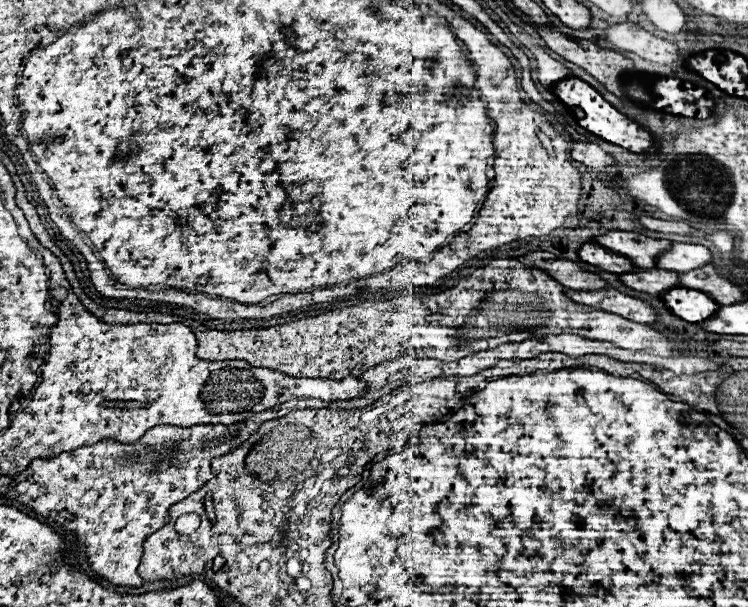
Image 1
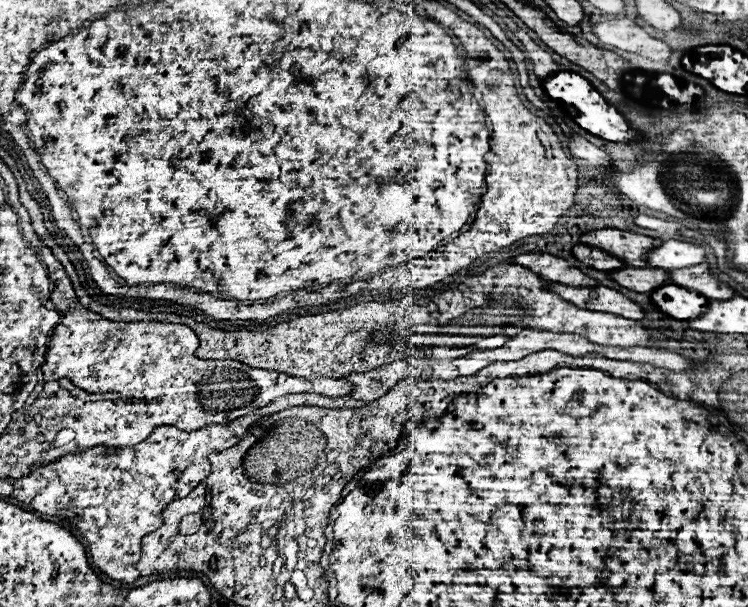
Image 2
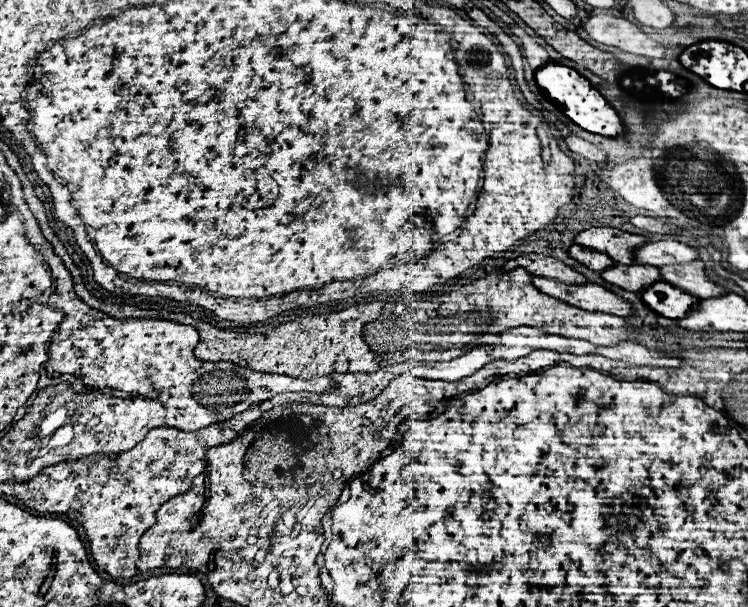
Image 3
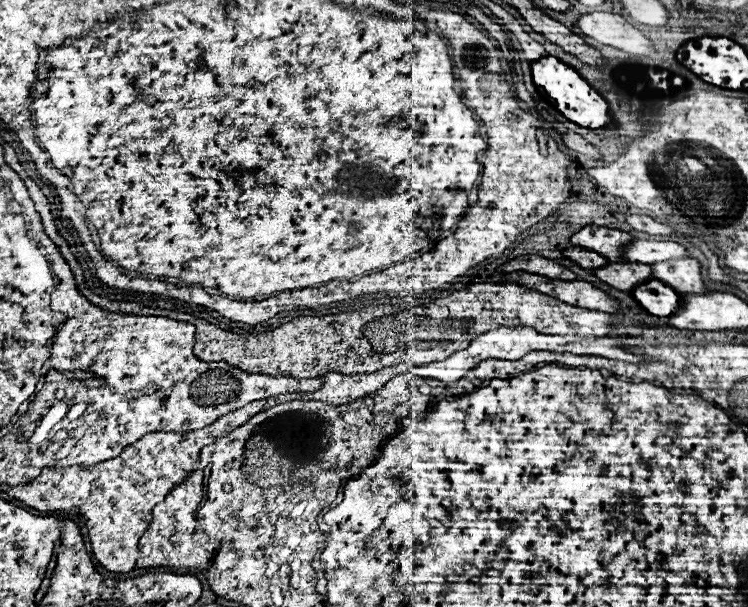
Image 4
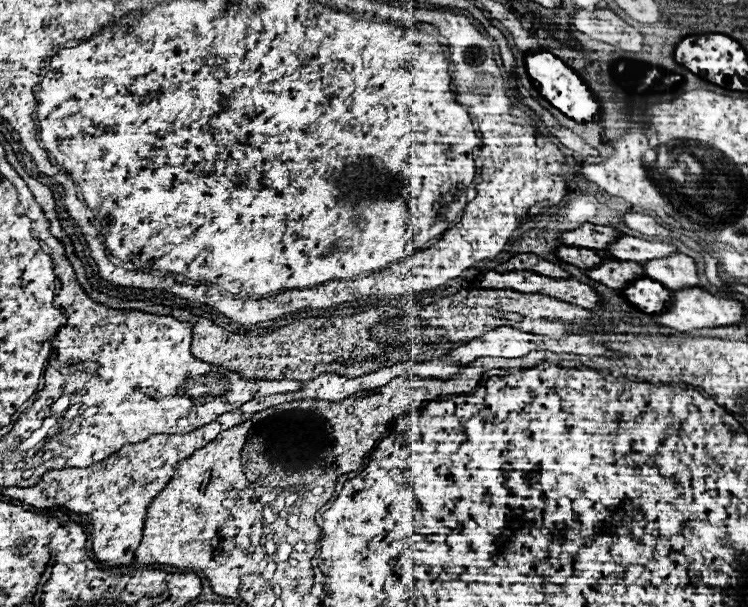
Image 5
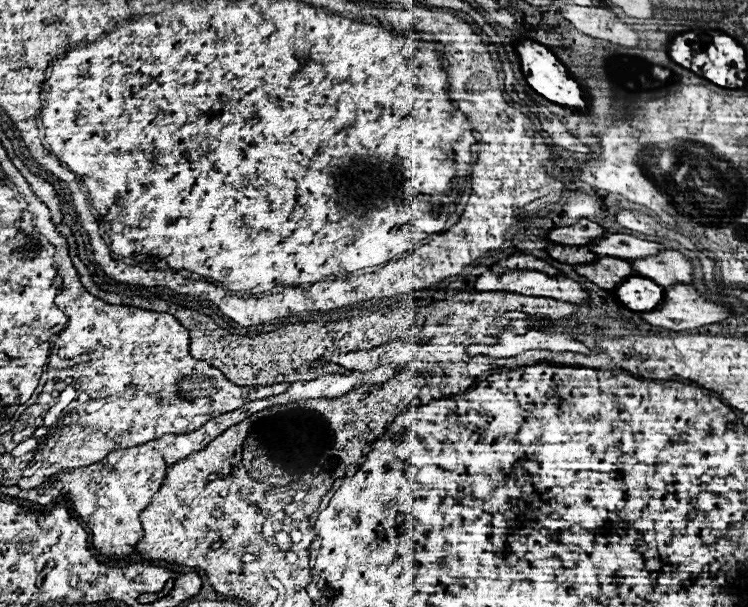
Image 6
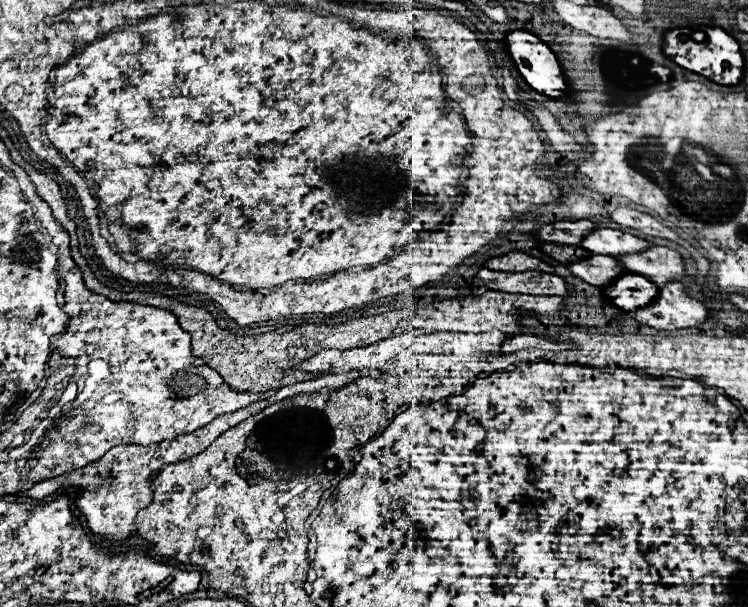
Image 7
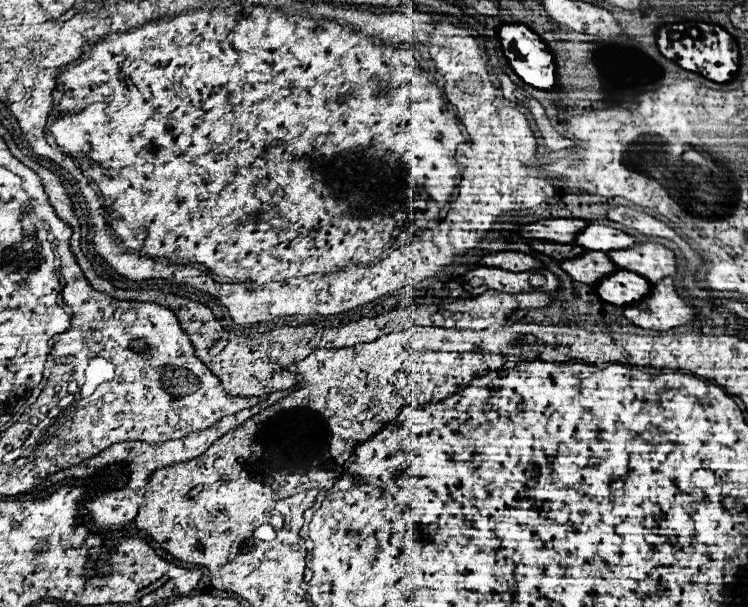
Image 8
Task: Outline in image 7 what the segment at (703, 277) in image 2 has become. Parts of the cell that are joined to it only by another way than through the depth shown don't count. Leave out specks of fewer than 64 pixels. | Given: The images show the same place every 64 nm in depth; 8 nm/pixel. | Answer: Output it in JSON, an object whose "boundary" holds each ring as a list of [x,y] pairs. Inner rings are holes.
{"boundary":[[[654,246],[636,256],[618,256],[618,260],[628,272],[642,274],[660,288],[686,276],[682,256],[666,246]]]}

